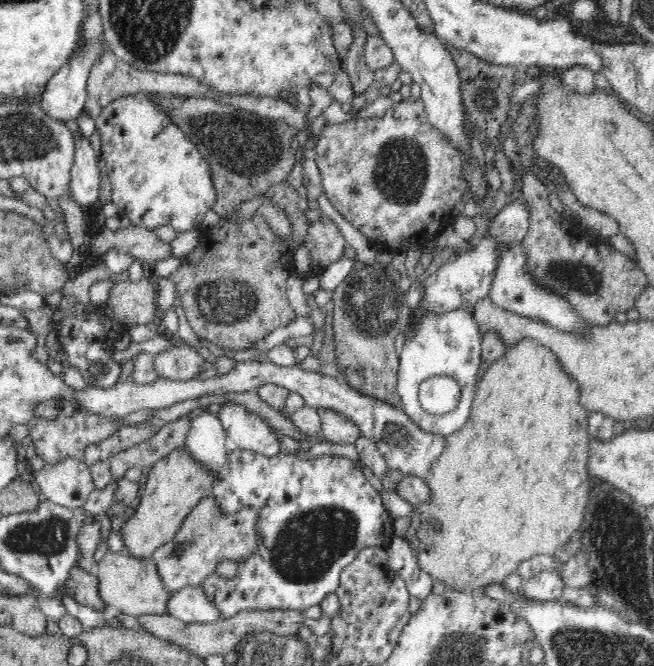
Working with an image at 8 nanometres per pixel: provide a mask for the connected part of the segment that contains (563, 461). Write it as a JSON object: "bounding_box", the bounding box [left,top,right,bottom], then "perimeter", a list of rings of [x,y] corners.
{"bounding_box":[404,337,591,594],"perimeter":[[[522,337],[511,348],[507,348],[502,356],[488,365],[487,370],[475,390],[475,400],[466,424],[446,437],[443,454],[432,463],[431,470],[424,477],[430,491],[430,500],[413,505],[414,513],[410,515],[411,524],[404,538],[415,552],[420,570],[431,576],[431,579],[444,582],[446,589],[481,594],[481,588],[494,580],[506,580],[524,560],[530,560],[538,554],[554,555],[561,547],[571,549],[575,539],[573,535],[580,530],[584,518],[584,510],[588,504],[590,476],[586,464],[589,461],[591,435],[588,434],[588,415],[580,402],[579,383],[563,368],[558,353],[544,345],[536,337]]]}

